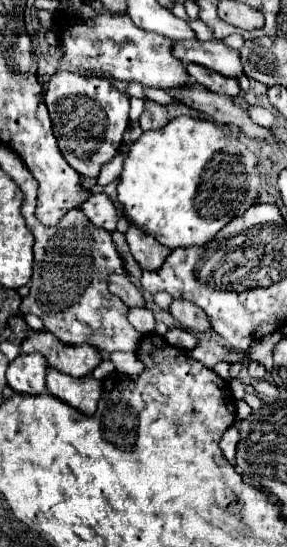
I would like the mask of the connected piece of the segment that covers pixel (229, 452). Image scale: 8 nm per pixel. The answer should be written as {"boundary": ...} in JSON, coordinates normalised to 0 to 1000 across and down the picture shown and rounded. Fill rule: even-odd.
{"boundary":[[[801,781],[780,795],[774,795],[774,806],[767,806],[767,821],[780,828],[780,835],[815,850],[815,832],[822,832],[822,817],[829,817],[829,784],[822,781]]]}

